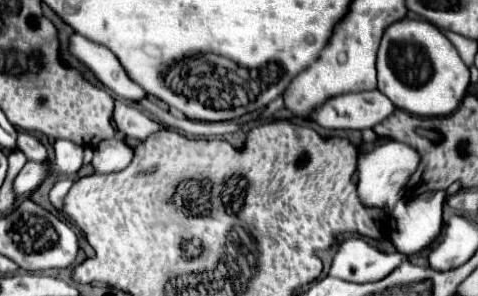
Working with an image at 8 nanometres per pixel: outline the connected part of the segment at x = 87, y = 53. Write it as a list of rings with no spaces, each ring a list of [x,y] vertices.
[[[75,33],[71,37],[69,51],[79,61],[83,61],[105,87],[115,91],[119,97],[129,99],[129,101],[141,101],[143,97],[147,97],[147,93],[137,83],[131,83],[129,75],[125,73],[119,59],[115,61],[115,53],[111,49],[107,49],[105,45],[95,43],[95,41],[85,39],[83,35]]]

